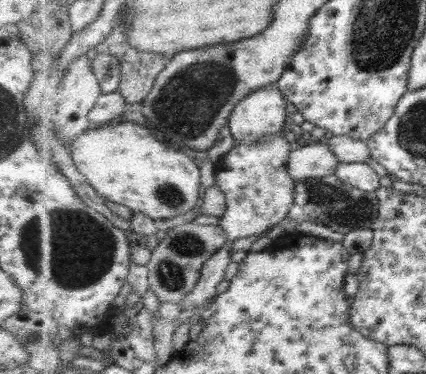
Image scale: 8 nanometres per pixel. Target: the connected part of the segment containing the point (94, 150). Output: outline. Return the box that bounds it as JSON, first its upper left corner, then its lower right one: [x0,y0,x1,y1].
[71,121,201,220]

